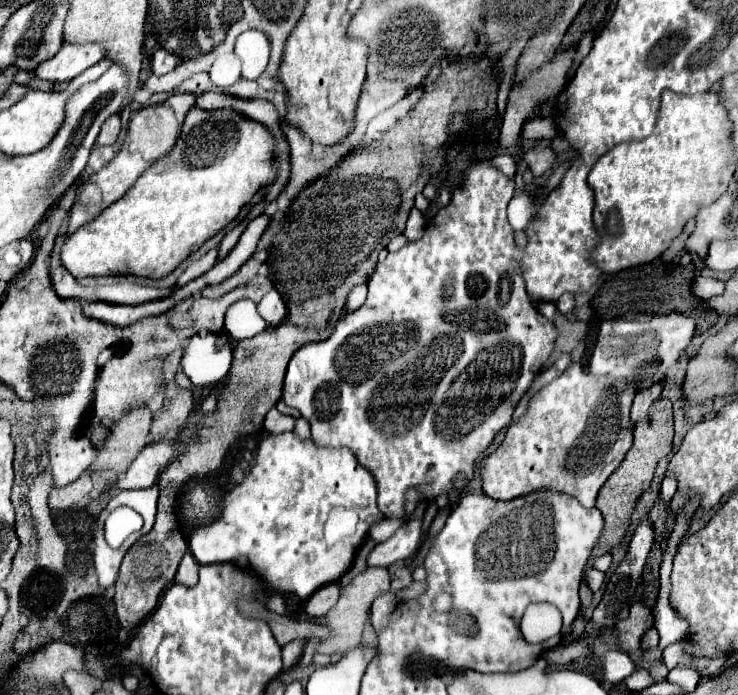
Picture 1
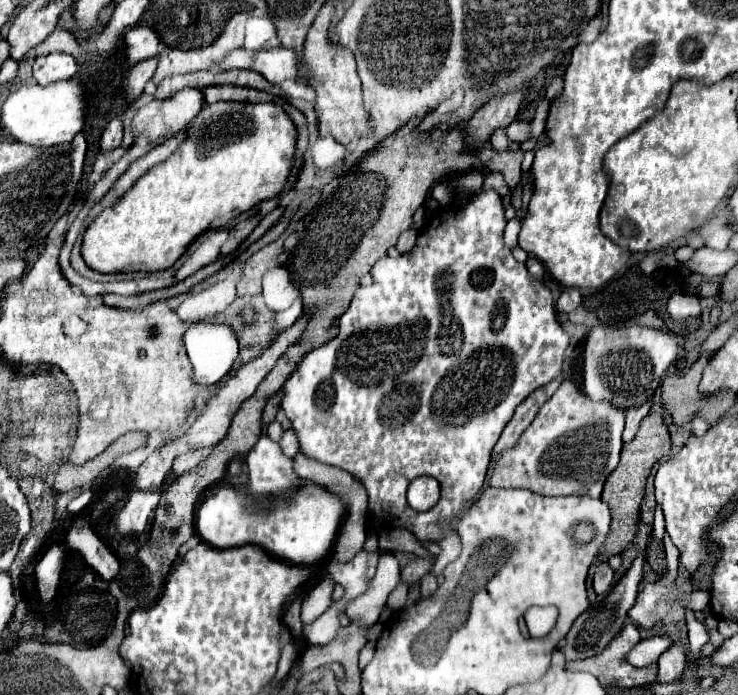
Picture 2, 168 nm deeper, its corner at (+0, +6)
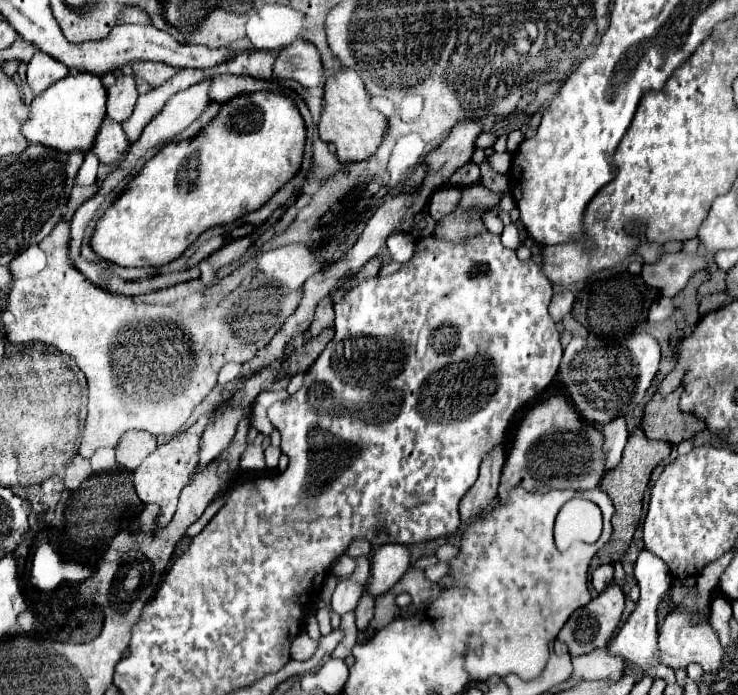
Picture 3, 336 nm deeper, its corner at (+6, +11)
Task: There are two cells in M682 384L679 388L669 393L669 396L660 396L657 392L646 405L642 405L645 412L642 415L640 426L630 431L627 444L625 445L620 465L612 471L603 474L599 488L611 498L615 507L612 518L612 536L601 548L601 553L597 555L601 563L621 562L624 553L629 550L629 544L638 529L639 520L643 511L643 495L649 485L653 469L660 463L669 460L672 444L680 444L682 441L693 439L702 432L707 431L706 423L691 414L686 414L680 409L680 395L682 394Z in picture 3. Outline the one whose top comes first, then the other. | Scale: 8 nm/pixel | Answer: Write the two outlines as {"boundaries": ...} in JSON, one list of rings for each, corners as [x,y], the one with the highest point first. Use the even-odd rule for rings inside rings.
{"boundaries":[[[[680,384],[669,396],[663,397],[656,392],[653,399],[642,405],[645,412],[639,428],[648,439],[677,445],[707,431],[706,423],[702,419],[680,409],[682,391]]],[[[636,427],[630,431],[630,437],[628,437],[625,445],[620,465],[603,474],[598,487],[613,501],[615,513],[612,518],[612,536],[608,544],[601,548],[601,553],[597,555],[601,559],[601,563],[621,562],[624,553],[629,550],[629,544],[631,544],[640,523],[641,511],[643,511],[643,495],[645,495],[645,490],[649,485],[651,473],[660,463],[669,460],[671,449],[672,444],[667,443],[667,441],[648,439],[645,432]]]]}

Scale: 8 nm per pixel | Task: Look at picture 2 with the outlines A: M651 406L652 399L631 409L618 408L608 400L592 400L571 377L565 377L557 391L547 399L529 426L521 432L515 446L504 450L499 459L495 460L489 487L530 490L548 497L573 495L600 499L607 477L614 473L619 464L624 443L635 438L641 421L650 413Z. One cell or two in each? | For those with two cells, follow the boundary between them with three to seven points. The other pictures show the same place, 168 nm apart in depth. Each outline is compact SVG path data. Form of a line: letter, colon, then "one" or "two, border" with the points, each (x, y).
A: two, border (626, 409), (624, 428), (621, 434), (624, 442)

